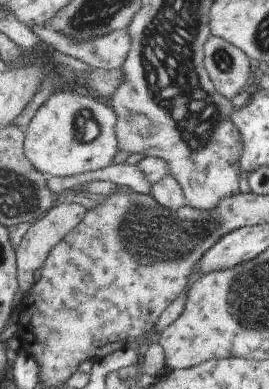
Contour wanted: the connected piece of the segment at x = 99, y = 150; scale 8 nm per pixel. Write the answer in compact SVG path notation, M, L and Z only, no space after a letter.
M90 91L55 92L37 108L24 127L26 156L47 177L71 177L106 168L117 155L117 121L110 103Z

